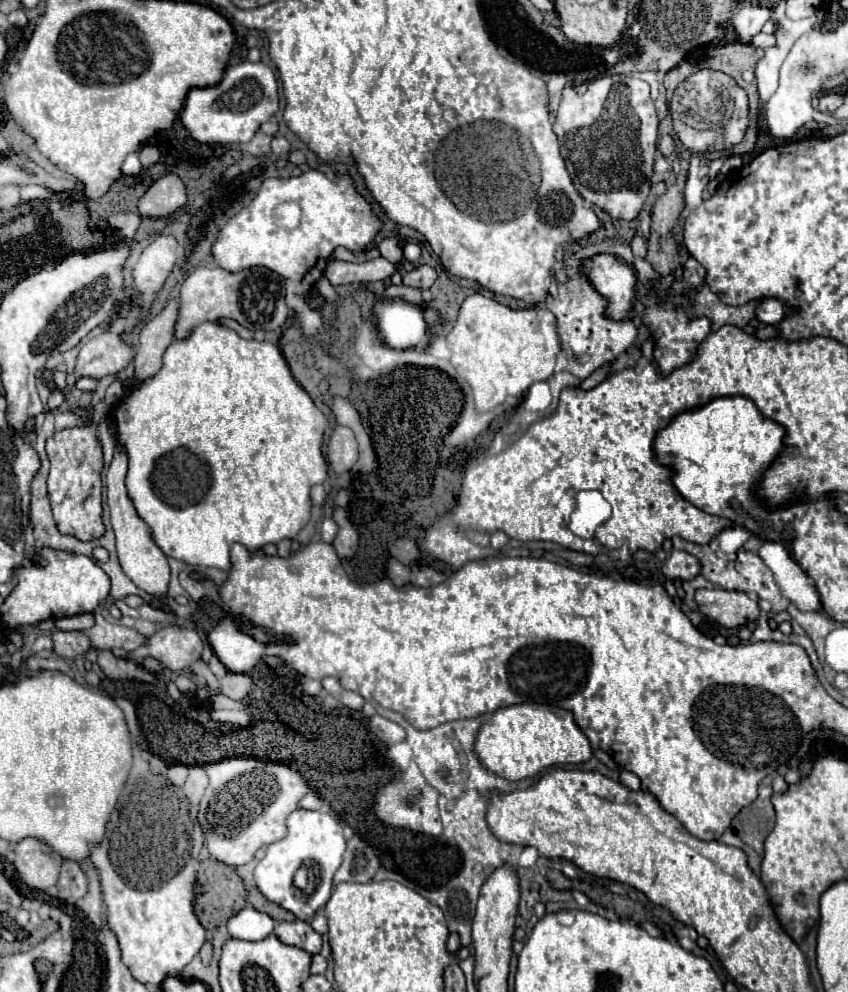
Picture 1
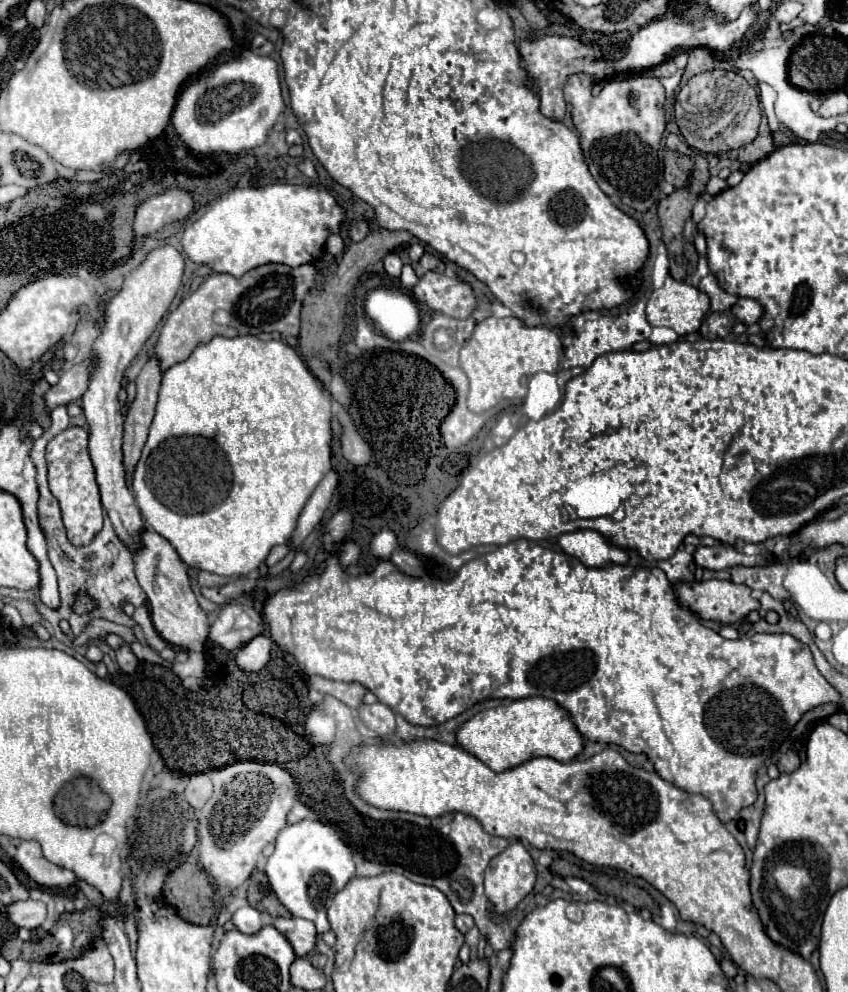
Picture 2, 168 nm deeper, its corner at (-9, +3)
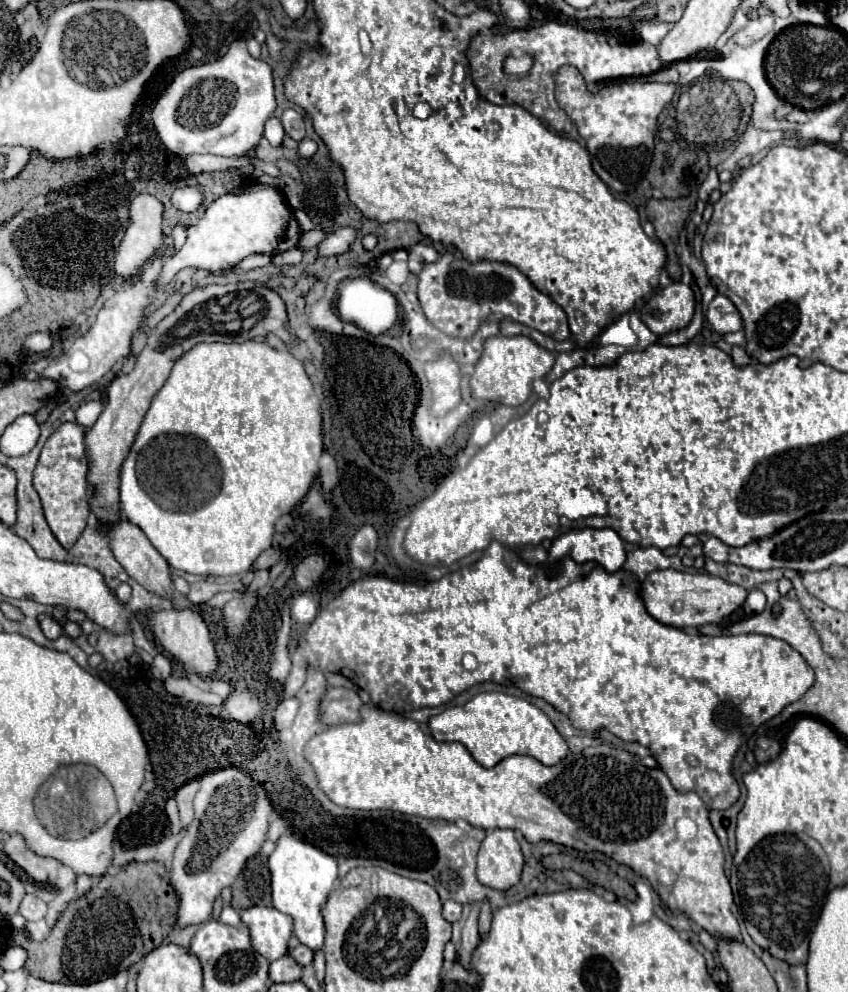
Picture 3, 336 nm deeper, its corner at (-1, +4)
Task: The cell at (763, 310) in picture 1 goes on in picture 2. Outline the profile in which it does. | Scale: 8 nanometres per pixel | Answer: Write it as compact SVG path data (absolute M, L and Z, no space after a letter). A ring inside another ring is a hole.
M739 298L739 302L733 306L733 314L745 324L755 324L763 318L763 306L751 298Z

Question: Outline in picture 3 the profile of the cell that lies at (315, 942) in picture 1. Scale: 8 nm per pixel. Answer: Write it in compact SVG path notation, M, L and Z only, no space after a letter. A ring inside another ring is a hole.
M249 907L241 911L247 925L251 945L267 961L275 961L287 953L287 941L293 935L293 919L275 907Z

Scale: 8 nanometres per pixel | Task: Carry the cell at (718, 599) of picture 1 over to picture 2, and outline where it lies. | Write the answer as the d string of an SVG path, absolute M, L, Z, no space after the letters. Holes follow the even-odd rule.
M707 580L707 582L689 582L675 586L679 602L693 610L703 620L717 620L723 624L733 624L739 618L747 616L751 610L759 610L759 602L751 596L751 588L747 584L735 584L731 580Z

